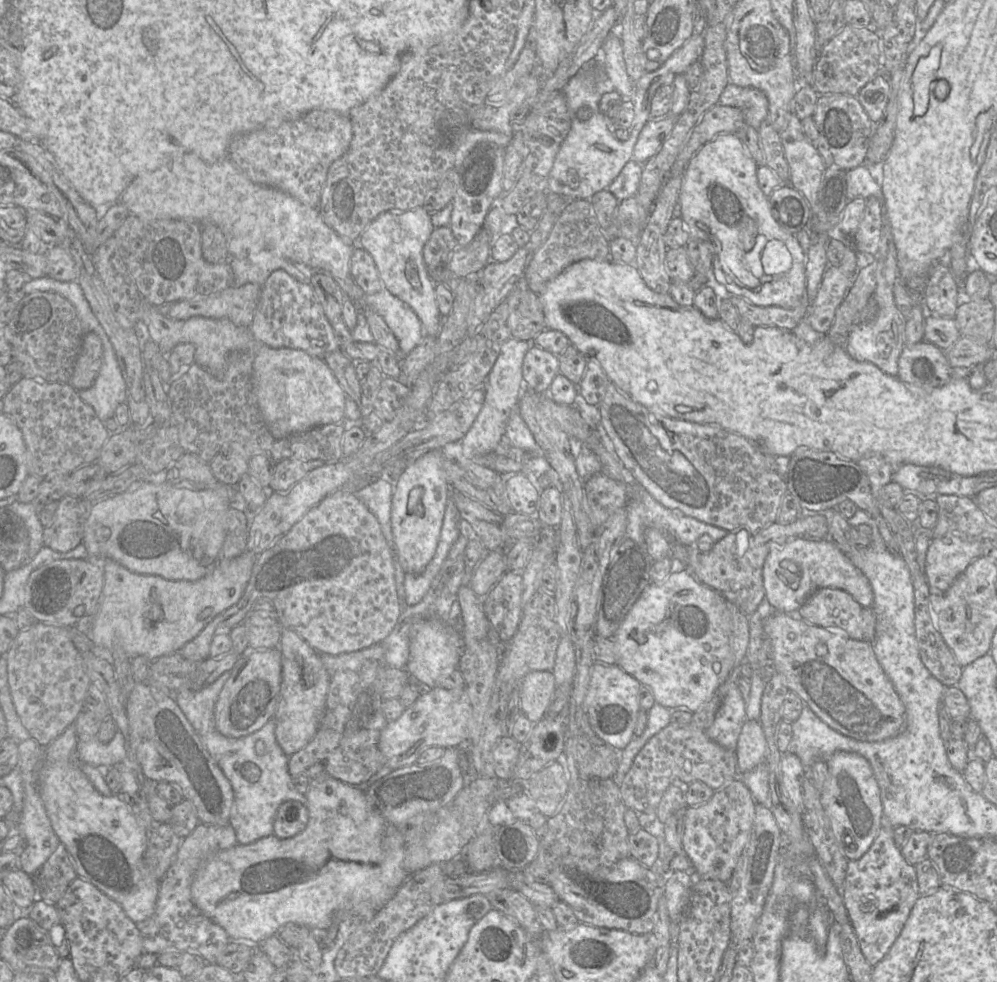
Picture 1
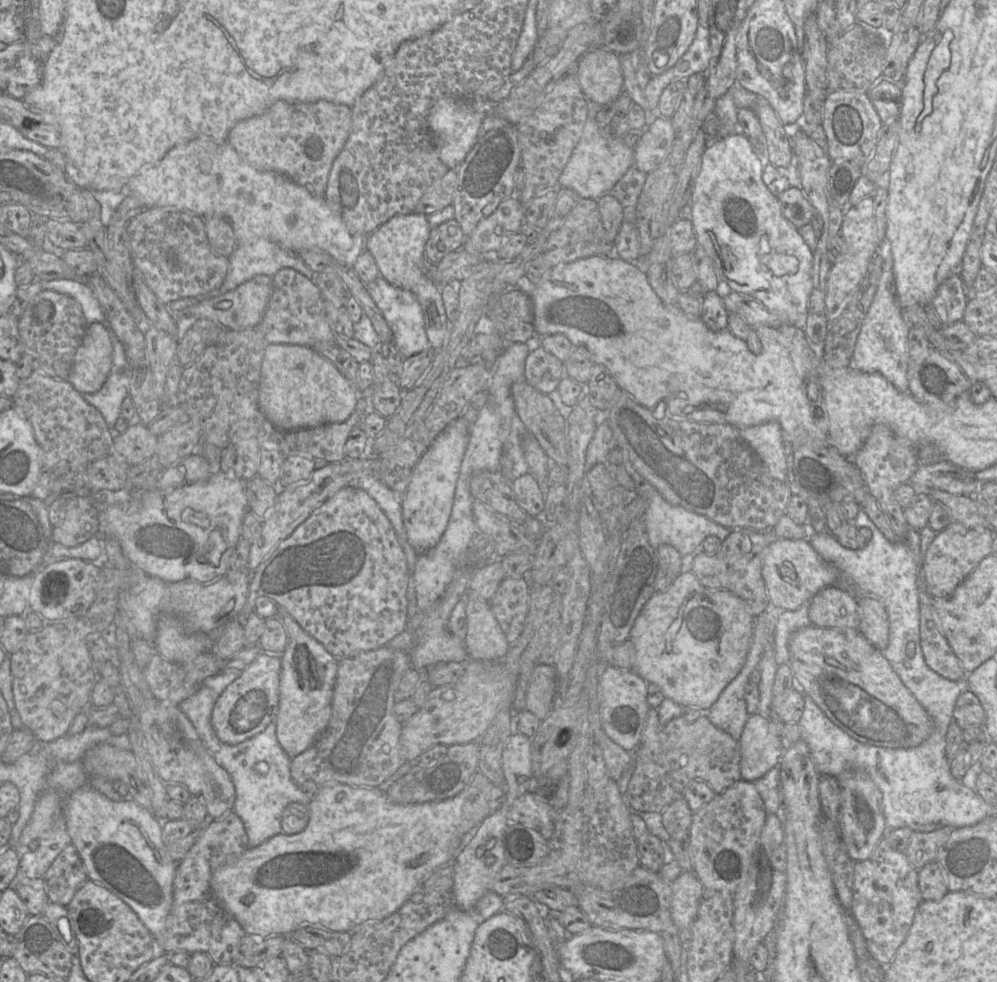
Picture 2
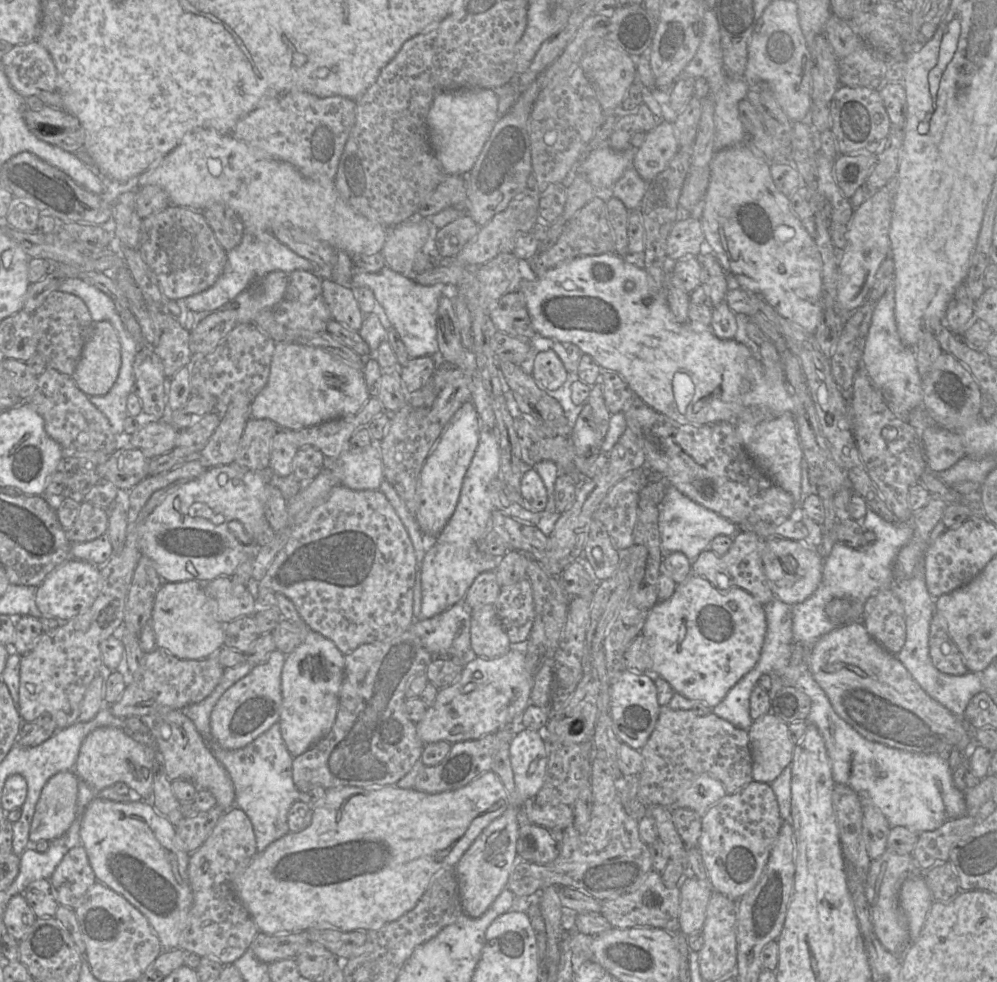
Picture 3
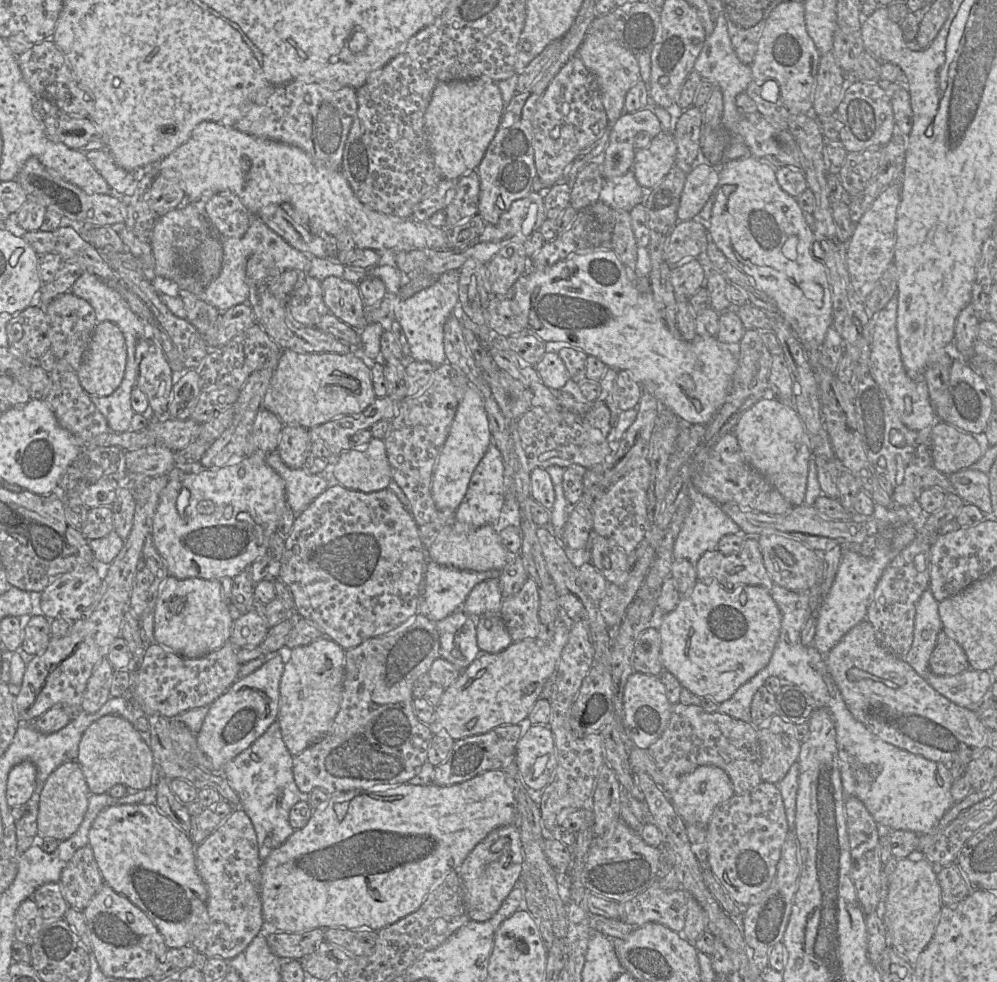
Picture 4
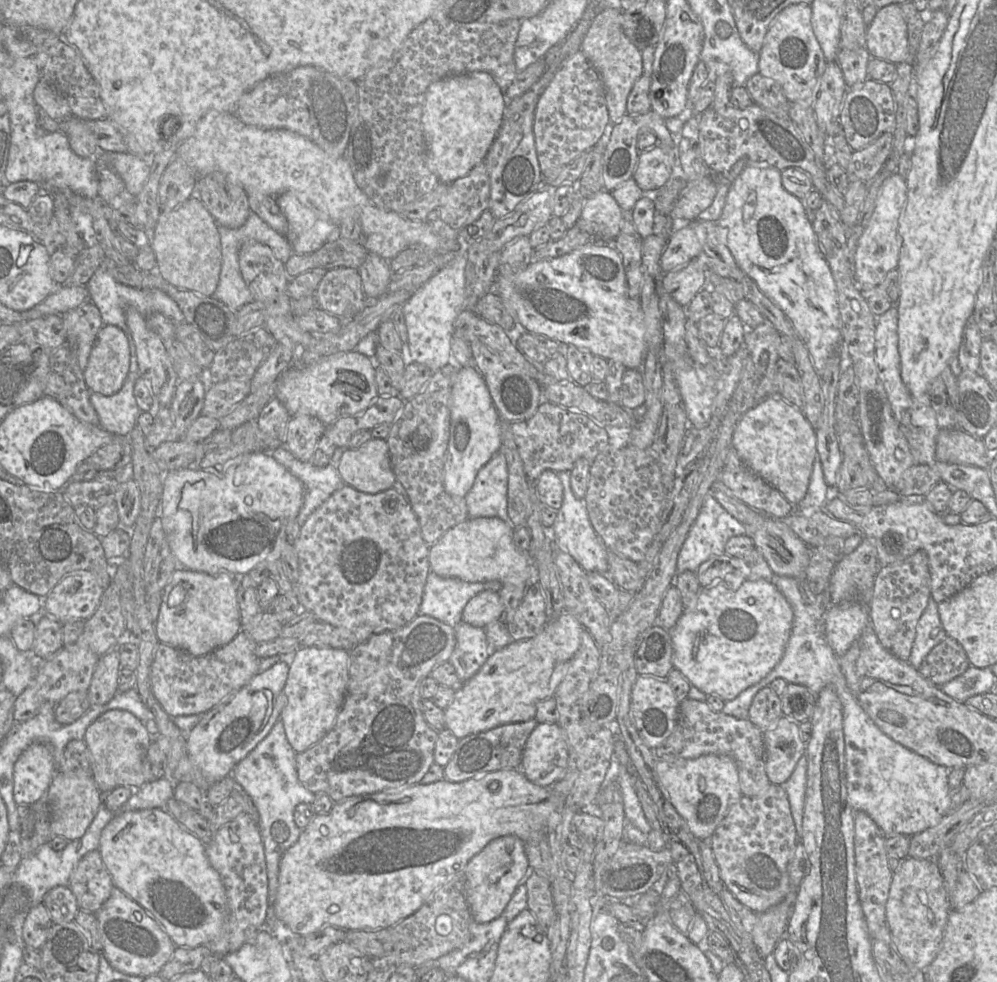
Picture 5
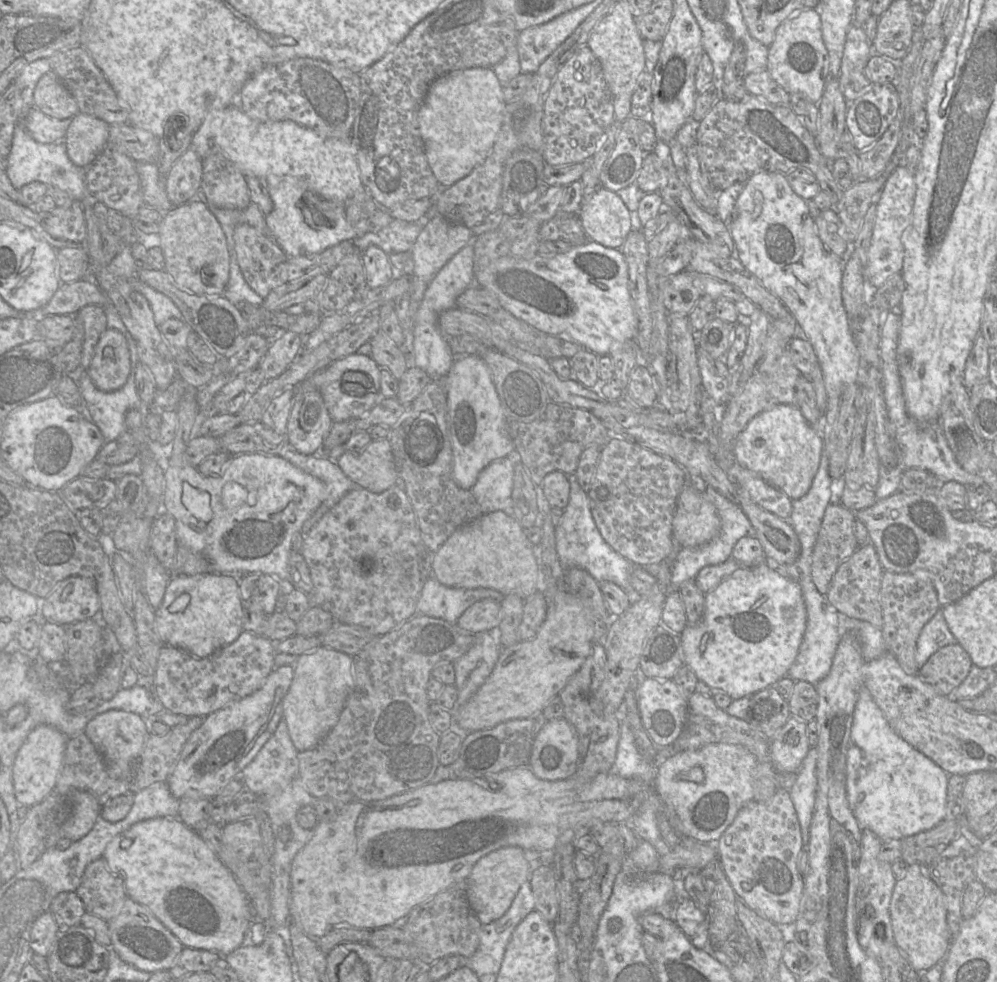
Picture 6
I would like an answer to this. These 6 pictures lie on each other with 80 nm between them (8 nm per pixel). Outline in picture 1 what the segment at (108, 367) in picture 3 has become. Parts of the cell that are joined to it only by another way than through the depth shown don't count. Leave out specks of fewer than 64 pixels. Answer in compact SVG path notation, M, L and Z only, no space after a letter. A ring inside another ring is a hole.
M93 332L84 334L69 385L77 391L91 387L98 375L102 359L101 339Z

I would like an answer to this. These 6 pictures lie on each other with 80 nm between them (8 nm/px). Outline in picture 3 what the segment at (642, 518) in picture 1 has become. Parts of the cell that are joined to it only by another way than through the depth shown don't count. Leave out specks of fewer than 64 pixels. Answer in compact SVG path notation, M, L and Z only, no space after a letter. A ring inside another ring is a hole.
M670 485L658 506L658 528L662 554L680 552L694 563L701 552L709 550L711 541L720 535L734 537L739 532L737 524L697 504Z

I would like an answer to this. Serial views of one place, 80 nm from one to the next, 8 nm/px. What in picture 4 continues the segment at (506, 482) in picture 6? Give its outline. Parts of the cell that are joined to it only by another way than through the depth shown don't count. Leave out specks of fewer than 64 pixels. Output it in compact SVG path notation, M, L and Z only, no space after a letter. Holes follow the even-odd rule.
M492 441L476 466L465 496L455 510L454 519L450 524L455 525L457 532L466 532L486 524L493 526L497 524L504 505L503 471L503 457L496 444Z

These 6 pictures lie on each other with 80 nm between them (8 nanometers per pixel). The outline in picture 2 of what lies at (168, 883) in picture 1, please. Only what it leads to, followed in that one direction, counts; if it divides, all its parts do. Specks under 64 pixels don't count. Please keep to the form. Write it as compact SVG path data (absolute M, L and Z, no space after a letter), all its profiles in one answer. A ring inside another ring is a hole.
M233 810L221 818L209 820L196 842L177 865L173 903L158 951L202 952L206 953L215 965L232 964L239 943L247 934L238 921L215 899L210 881L219 867L236 860L248 848L249 841L244 824Z

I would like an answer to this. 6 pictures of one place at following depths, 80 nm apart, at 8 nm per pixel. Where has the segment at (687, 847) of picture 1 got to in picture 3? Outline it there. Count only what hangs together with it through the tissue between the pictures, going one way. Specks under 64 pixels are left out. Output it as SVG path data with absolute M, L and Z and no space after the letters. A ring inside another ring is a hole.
M752 781L735 794L726 794L701 817L698 849L714 891L737 901L755 887L777 841L783 819L768 783Z

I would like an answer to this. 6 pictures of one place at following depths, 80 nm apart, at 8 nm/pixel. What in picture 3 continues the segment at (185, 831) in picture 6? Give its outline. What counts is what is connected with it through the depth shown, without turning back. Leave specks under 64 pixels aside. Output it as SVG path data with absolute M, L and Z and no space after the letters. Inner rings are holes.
M95 798L85 808L81 828L80 838L82 846L85 848L89 863L94 871L98 882L105 884L107 887L123 896L135 908L137 908L148 920L152 930L160 940L163 950L174 950L178 948L180 937L185 929L190 909L193 904L193 893L188 877L188 863L190 854L178 846L176 828L166 818L161 816L151 804L151 801L134 800L130 802L113 802L107 799Z

